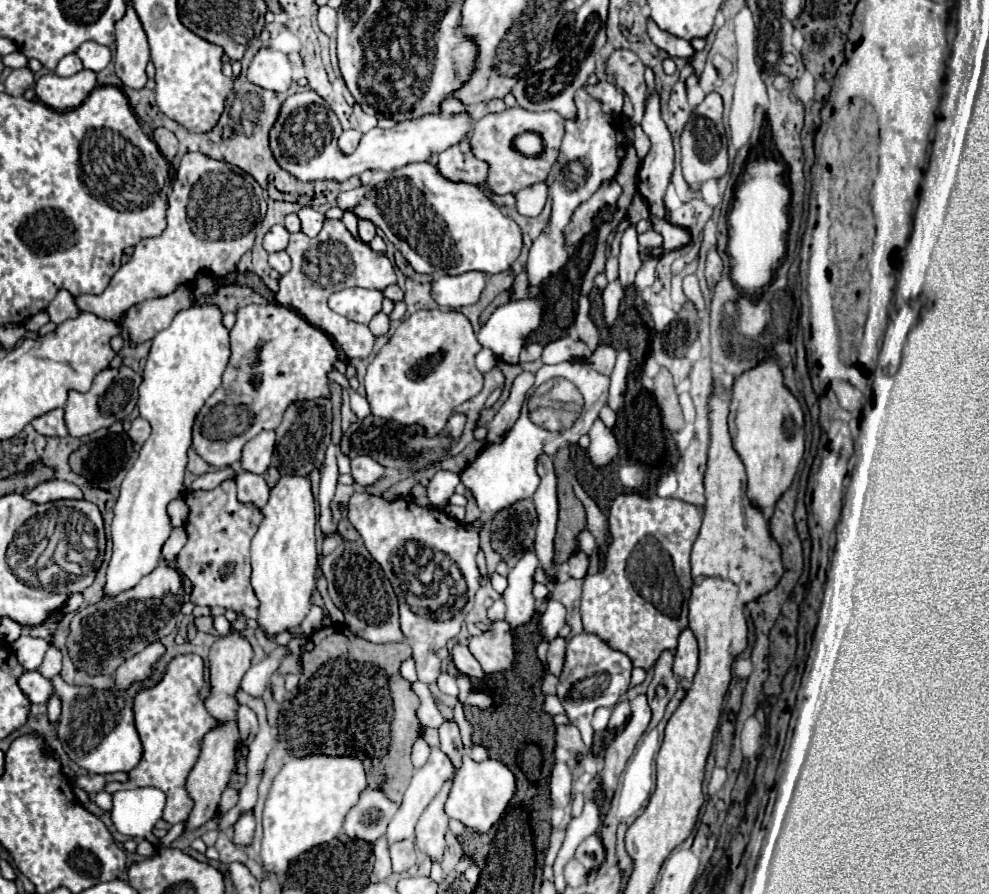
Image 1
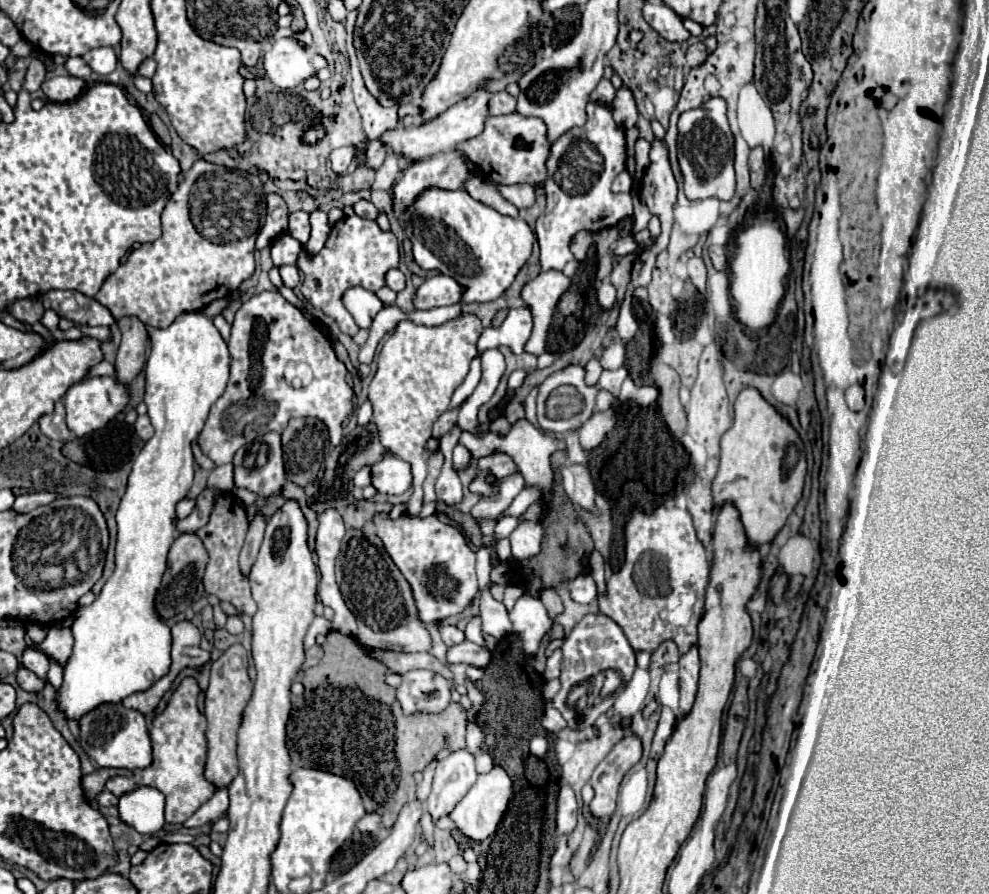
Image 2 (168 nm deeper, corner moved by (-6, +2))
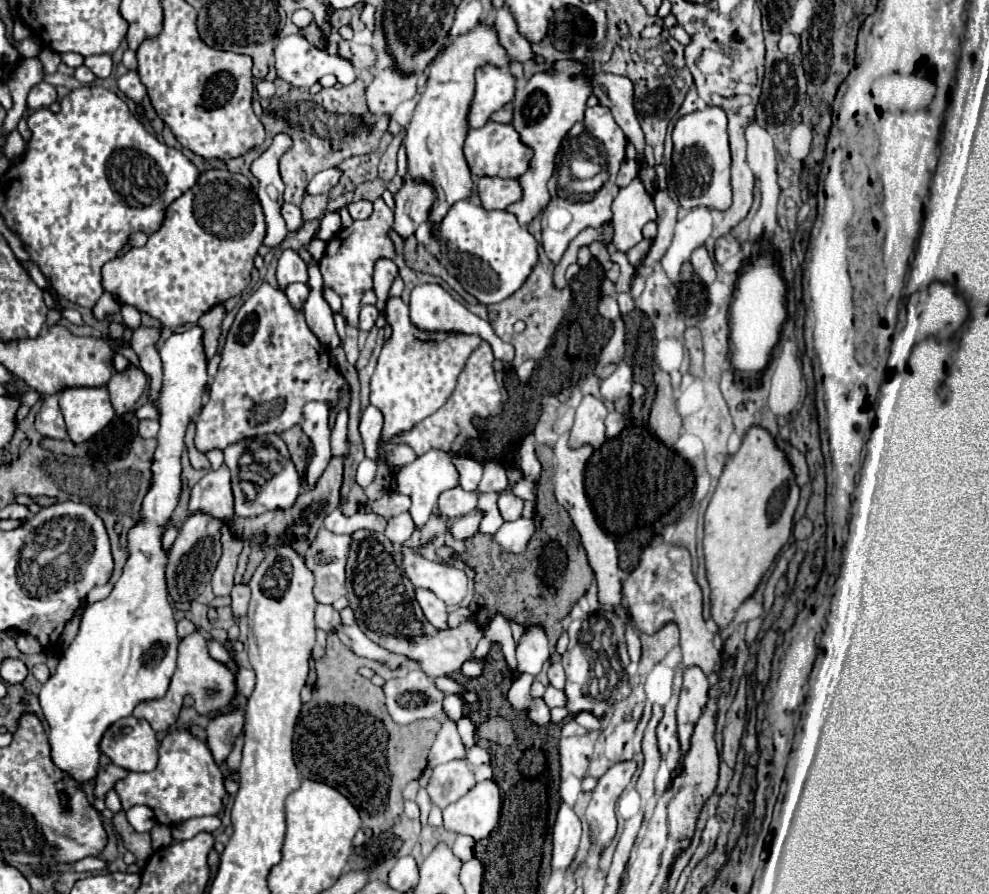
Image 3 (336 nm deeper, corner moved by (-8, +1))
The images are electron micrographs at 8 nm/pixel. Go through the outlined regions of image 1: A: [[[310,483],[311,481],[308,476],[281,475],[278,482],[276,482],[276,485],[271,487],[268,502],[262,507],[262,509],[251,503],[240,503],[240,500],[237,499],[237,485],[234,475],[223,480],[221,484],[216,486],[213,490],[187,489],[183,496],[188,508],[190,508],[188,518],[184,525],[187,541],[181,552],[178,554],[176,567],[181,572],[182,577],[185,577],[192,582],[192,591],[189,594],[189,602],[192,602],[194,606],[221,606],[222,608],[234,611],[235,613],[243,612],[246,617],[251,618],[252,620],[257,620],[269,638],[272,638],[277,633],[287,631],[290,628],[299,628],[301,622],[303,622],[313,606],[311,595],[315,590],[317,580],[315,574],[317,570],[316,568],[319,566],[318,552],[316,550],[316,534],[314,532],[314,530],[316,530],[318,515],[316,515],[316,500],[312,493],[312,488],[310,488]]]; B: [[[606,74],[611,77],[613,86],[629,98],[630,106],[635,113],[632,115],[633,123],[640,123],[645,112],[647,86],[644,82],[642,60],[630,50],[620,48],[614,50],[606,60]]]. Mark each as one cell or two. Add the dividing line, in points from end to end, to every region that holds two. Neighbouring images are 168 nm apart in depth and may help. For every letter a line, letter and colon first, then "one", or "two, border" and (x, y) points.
A: two, border (262, 509), (263, 518), (250, 540), (250, 583), (252, 591), (259, 601), (257, 620)
B: one

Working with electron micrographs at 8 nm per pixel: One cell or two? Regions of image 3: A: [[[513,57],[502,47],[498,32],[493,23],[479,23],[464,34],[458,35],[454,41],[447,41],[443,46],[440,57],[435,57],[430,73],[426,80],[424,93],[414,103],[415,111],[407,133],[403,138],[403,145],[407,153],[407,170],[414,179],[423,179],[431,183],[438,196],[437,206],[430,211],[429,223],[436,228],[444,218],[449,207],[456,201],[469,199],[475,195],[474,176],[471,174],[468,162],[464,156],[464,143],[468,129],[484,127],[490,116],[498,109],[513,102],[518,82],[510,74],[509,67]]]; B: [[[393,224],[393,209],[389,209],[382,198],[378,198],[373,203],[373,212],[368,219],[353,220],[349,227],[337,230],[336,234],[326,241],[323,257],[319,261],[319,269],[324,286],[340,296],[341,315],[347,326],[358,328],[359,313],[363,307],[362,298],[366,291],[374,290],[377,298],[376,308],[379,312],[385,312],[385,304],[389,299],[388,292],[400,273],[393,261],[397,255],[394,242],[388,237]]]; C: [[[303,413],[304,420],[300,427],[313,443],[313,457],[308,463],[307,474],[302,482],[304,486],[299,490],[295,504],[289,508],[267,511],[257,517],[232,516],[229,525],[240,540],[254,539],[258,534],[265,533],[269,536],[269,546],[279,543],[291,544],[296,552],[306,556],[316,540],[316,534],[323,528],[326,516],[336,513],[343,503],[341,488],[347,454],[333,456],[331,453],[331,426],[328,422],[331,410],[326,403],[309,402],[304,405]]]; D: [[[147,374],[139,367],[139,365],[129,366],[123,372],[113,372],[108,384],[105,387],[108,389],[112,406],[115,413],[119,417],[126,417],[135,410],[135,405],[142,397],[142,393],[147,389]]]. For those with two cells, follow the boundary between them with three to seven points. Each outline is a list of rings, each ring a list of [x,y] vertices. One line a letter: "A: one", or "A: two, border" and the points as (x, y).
A: two, border (508, 70), (485, 64), (474, 72), (474, 93), (466, 113), (469, 128)
B: two, border (392, 260), (383, 257), (375, 263), (372, 273), (373, 289)
C: two, border (333, 456), (329, 459), (315, 484), (312, 487), (303, 486)
D: one

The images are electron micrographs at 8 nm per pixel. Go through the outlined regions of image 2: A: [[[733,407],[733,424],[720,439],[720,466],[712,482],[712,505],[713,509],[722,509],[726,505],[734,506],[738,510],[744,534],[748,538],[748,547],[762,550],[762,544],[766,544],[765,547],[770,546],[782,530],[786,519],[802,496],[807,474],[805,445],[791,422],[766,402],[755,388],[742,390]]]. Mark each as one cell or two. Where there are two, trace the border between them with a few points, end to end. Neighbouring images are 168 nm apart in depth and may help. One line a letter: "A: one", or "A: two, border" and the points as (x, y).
A: one

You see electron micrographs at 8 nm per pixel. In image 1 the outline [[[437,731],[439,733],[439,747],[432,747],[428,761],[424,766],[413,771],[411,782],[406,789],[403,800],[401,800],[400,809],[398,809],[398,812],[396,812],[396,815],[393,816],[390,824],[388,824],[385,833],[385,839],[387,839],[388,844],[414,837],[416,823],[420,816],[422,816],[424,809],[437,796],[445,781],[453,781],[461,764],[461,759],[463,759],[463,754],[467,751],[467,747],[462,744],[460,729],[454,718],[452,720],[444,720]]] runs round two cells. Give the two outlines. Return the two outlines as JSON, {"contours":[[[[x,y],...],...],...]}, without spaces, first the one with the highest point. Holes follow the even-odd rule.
{"contours":[[[[454,718],[452,720],[444,720],[437,731],[439,733],[439,747],[445,752],[445,755],[448,755],[453,767],[459,769],[467,747],[462,744],[460,729],[458,724],[456,724],[456,720]]],[[[432,747],[430,752],[430,758],[421,768],[415,769],[411,777],[406,793],[401,800],[400,809],[393,816],[393,819],[388,824],[387,831],[385,833],[385,839],[387,843],[400,841],[415,835],[415,827],[420,816],[422,816],[424,809],[430,805],[433,798],[440,792],[445,781],[453,781],[457,773],[456,767],[453,767],[452,761],[445,755],[445,752],[440,747]]]]}

